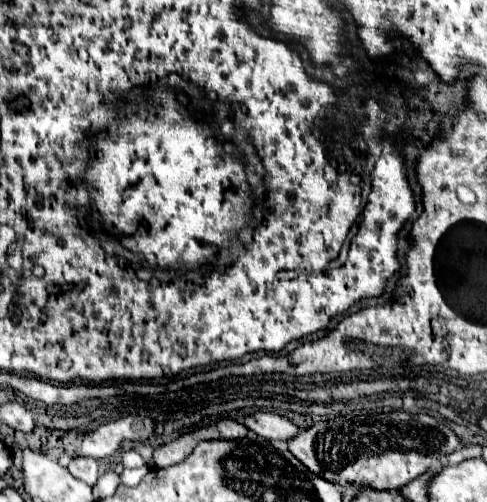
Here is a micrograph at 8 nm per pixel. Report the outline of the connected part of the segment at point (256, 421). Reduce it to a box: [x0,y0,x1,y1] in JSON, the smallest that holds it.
[246,412,298,440]

